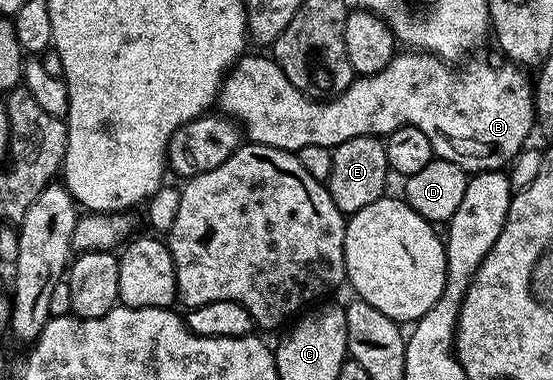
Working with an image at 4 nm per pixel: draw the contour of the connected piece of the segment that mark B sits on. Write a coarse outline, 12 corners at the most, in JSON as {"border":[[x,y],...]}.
{"border":[[248,52],[218,106],[293,152],[426,132],[435,157],[503,171],[534,130],[507,60],[397,53],[313,100]]}

